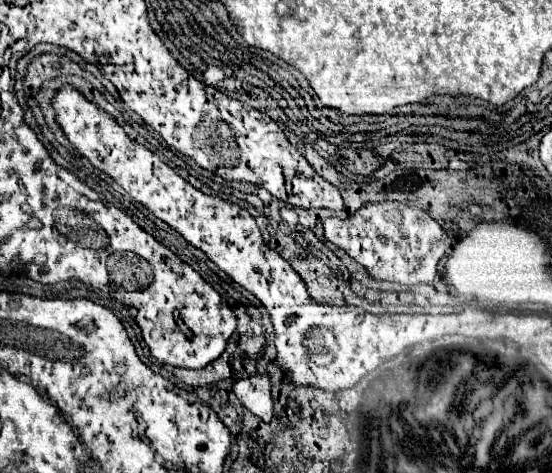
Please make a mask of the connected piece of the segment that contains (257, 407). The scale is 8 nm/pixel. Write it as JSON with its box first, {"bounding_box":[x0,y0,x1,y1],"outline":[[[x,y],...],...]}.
{"bounding_box":[232,375,274,423],"outline":[[[254,375],[254,377],[240,379],[234,383],[232,391],[244,403],[244,407],[252,411],[256,417],[260,417],[266,423],[272,419],[274,401],[270,395],[270,379],[266,375],[262,377]]]}

